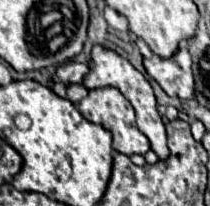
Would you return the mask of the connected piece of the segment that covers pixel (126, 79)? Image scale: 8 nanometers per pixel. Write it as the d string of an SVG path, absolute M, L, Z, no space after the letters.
M95 45L91 49L91 65L89 65L89 73L83 79L83 85L87 89L97 89L97 87L117 87L133 105L135 115L137 115L137 127L139 131L149 139L151 149L157 153L159 159L167 159L169 157L169 147L167 147L167 137L165 137L165 125L161 121L161 115L157 111L157 101L153 95L153 89L149 85L149 81L119 53L115 53L113 49L107 49L103 45Z

